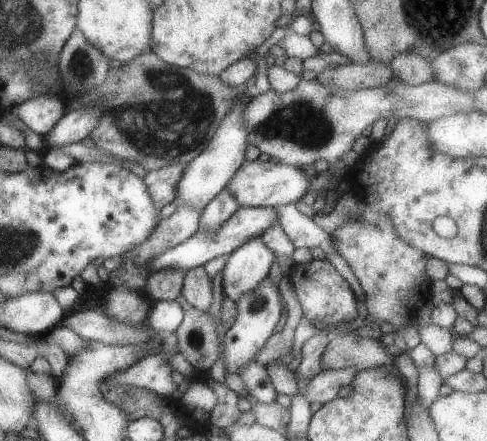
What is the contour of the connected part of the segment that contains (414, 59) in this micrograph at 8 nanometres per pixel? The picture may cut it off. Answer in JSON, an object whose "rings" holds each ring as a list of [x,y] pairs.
{"rings":[[[399,52],[395,60],[388,65],[395,71],[395,79],[410,86],[418,86],[434,80],[434,71],[430,63],[417,54]]]}

